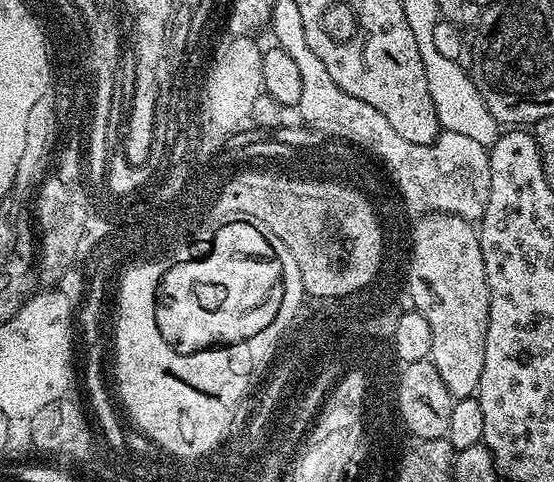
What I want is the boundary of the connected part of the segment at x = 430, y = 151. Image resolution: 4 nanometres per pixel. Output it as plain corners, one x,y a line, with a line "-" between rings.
300,41
300,51
292,51
289,57
300,70
300,83
303,86
300,103
296,108
299,118
310,115
305,121
309,128
317,129
320,133
373,155
384,169
386,164
386,169
390,172
389,180
408,190
415,214
450,213
471,223
481,222
484,207
488,207
488,191
492,187
487,146
475,143
464,135
445,131
439,132
437,139
430,145
408,143
408,139
402,138
392,128
392,123
388,123
388,119
384,119
384,115
376,111
376,107
343,91
334,82
332,75
328,75
328,70
324,63
320,63
320,58
312,55
312,47
308,47
308,43

